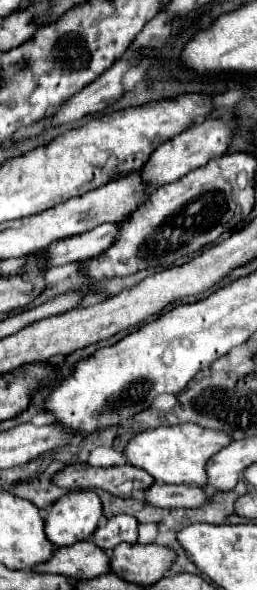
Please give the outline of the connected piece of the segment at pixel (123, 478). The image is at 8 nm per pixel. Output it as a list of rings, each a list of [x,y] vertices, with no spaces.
[[[76,463],[58,471],[52,477],[52,483],[68,491],[98,487],[116,497],[130,497],[132,489],[144,491],[154,481],[142,469],[132,469],[132,465],[90,467],[86,463]]]

